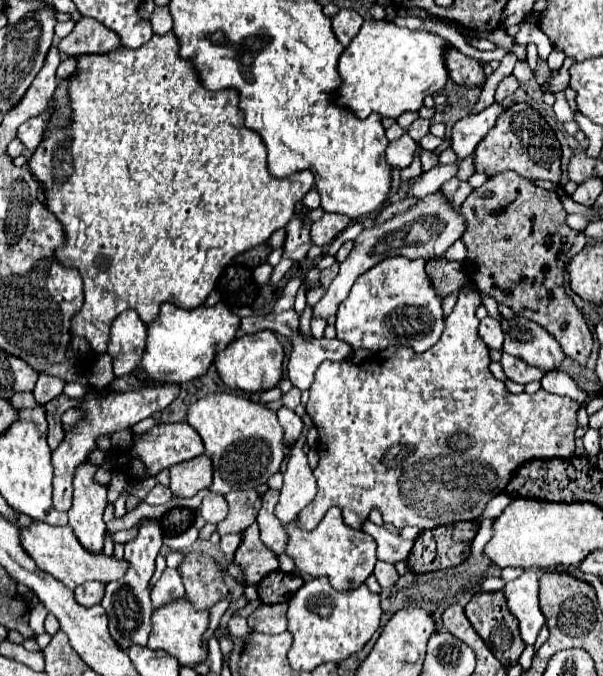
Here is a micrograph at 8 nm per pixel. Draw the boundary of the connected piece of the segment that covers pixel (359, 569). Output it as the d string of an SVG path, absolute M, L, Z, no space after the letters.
M332 508L320 522L320 526L312 532L304 532L292 522L292 526L286 528L290 534L286 554L290 554L296 562L296 572L310 574L310 576L328 576L330 584L338 592L348 592L358 588L366 578L372 574L376 564L376 542L374 538L368 538L362 530L352 530L344 526L340 518L340 510Z

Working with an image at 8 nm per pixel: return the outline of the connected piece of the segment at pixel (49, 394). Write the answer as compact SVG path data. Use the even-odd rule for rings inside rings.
M39 374L38 380L34 388L34 398L38 404L46 404L50 400L54 400L56 396L62 394L64 382L58 376L48 376L48 374Z

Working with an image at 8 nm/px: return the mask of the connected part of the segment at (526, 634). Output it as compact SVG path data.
M528 568L524 574L506 584L504 596L508 602L508 610L520 622L520 636L522 640L532 646L540 628L544 626L546 618L538 606L538 574L536 570Z

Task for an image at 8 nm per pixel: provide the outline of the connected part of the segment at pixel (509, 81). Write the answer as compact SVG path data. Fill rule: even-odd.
M506 76L500 84L498 84L498 88L496 88L496 102L502 102L504 98L508 98L510 94L514 94L514 90L518 88L518 82L516 82L516 78L514 76Z

